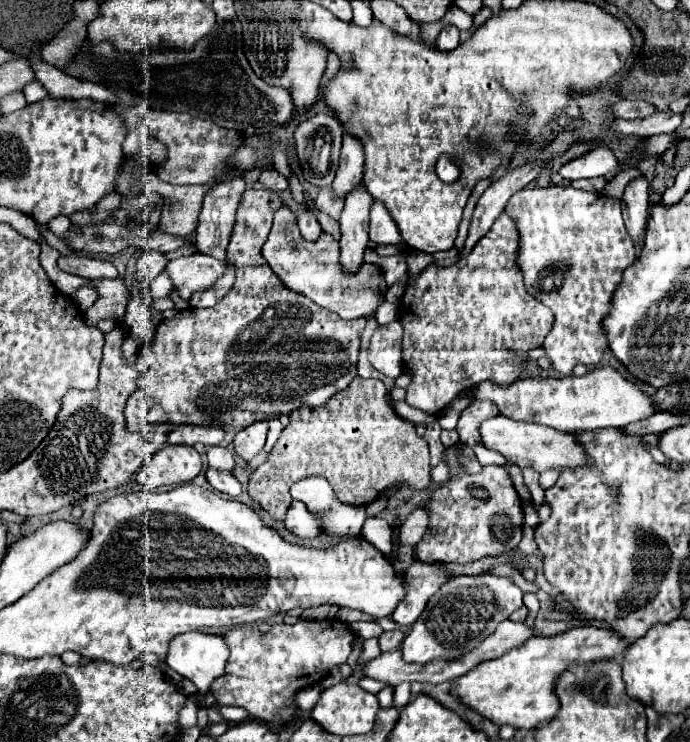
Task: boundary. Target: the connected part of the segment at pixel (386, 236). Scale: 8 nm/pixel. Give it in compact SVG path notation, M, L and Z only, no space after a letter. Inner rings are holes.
M377 200L371 206L369 240L375 242L375 244L401 244L403 242L403 238L401 238L401 234L397 230L397 224L391 218L391 214Z

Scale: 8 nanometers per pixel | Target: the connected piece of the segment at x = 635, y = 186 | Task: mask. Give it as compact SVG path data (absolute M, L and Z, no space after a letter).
M645 176L633 180L627 184L625 194L621 198L623 204L623 220L625 220L625 228L631 236L633 242L643 240L645 232L647 232L647 220L649 220L649 212L651 212L651 204L649 204L649 182Z

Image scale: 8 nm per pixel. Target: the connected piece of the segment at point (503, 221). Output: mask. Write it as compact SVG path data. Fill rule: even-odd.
M503 212L491 230L473 246L471 254L449 268L429 266L415 280L407 282L405 294L399 302L399 320L405 328L403 368L413 376L405 398L409 406L435 416L461 392L477 386L479 382L491 380L495 384L507 386L521 376L521 370L527 362L513 362L513 356L509 356L507 350L517 350L519 356L525 356L527 350L541 346L547 332L551 330L553 312L533 296L527 296L523 286L523 272L517 264L517 254L519 230L515 228L515 220Z

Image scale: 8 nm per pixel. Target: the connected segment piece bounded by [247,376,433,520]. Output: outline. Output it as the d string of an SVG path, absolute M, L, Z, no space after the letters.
M357 376L347 390L337 392L333 398L329 398L325 406L319 406L319 408L301 406L295 412L291 412L291 424L281 432L279 440L269 452L267 462L261 464L257 470L253 470L247 492L275 520L283 520L291 504L289 488L307 476L327 478L337 500L343 504L353 504L353 506L361 506L361 504L369 504L377 500L383 490L387 490L389 486L397 482L399 484L405 482L415 492L423 492L429 486L433 486L431 470L429 470L429 446L425 438L417 436L415 424L397 416L387 396L385 384L381 380L375 380L375 378L365 380L361 376Z

